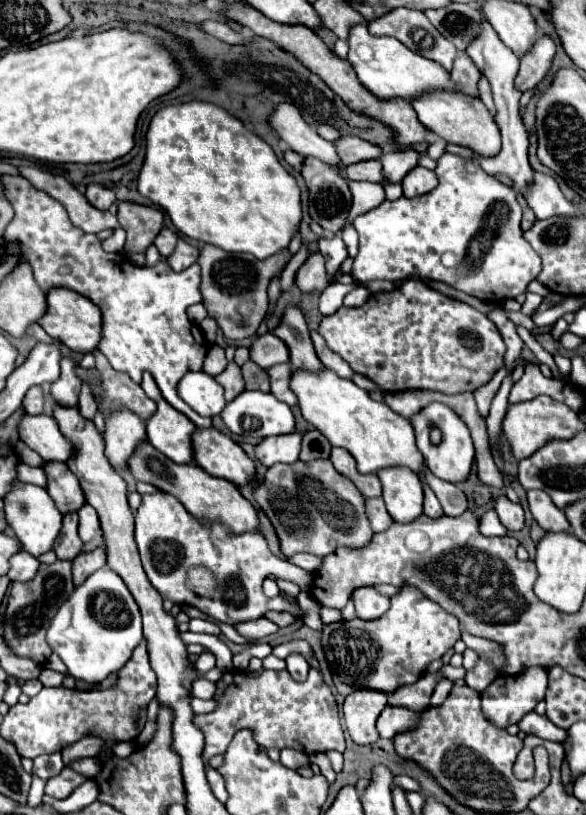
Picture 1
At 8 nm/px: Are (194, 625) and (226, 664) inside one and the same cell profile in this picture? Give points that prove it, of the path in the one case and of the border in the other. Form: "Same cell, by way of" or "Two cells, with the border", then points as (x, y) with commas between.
Two cells, with the border (189, 631), (195, 633), (211, 634), (219, 637), (222, 636)

